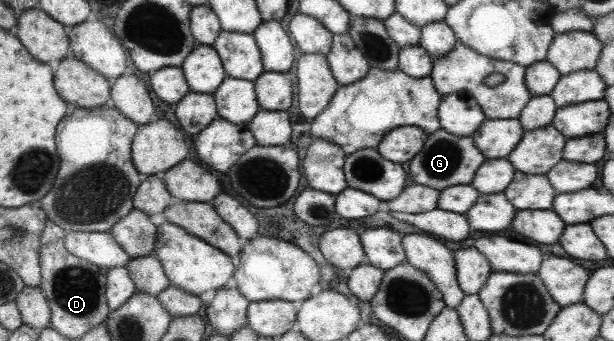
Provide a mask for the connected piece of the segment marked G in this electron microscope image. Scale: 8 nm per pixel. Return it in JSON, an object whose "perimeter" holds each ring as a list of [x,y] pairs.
{"perimeter":[[[439,128],[427,135],[421,150],[411,158],[407,172],[411,182],[421,186],[431,186],[435,190],[443,190],[455,184],[469,184],[479,165],[485,161],[486,158],[477,150],[470,136],[456,137]]]}

